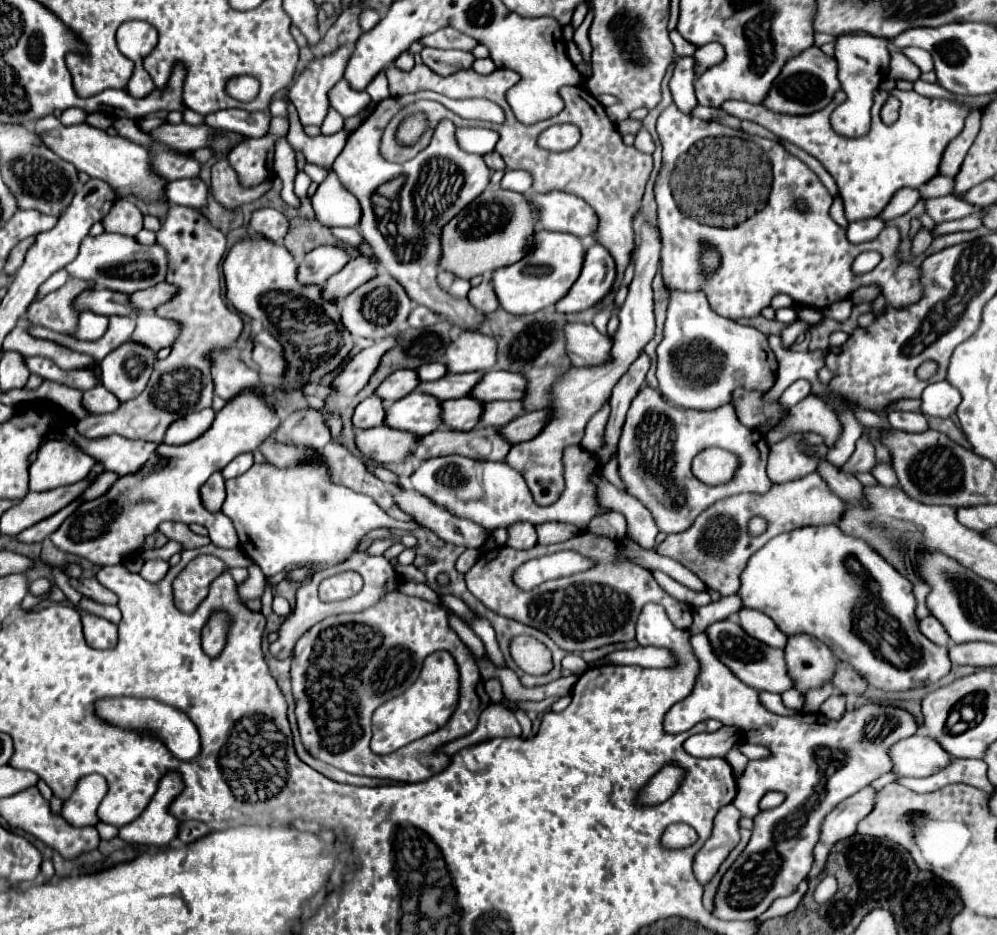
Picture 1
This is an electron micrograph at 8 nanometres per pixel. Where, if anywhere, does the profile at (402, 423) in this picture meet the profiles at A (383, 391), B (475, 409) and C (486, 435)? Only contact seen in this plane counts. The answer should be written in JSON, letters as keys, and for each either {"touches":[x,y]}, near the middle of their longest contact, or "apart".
{"A":{"touches":[400,398]},"B":{"touches":[439,414]},"C":{"touches":[430,432]}}

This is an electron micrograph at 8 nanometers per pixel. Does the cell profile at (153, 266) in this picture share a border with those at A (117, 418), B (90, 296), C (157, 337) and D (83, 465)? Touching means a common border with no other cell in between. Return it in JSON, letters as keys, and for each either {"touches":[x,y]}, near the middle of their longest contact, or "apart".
{"A":{"touches":[167,257]},"B":{"touches":[113,290]},"C":"apart","D":"apart"}

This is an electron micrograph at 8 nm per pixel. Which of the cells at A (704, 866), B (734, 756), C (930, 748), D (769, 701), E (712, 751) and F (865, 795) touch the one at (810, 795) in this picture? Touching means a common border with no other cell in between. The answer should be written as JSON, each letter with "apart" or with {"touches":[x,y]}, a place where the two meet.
{"A":{"touches":[737,808]},"B":{"touches":[744,769]},"C":{"touches":[892,744]},"D":{"touches":[768,709]},"E":{"touches":[735,728]},"F":{"touches":[834,807]}}

